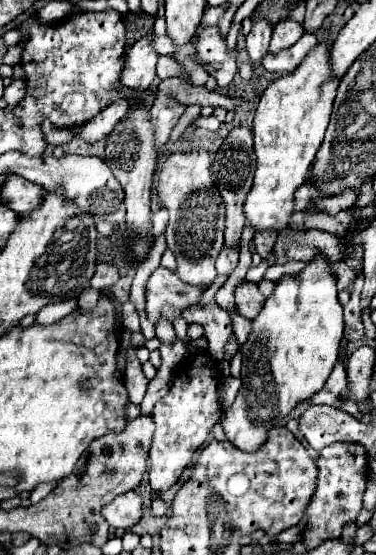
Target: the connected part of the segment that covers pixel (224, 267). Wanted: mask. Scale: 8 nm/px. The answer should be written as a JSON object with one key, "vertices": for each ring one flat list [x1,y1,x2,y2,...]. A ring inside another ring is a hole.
{"vertices":[[222,248,216,260,216,270,218,274,230,274,238,264,238,248]]}

